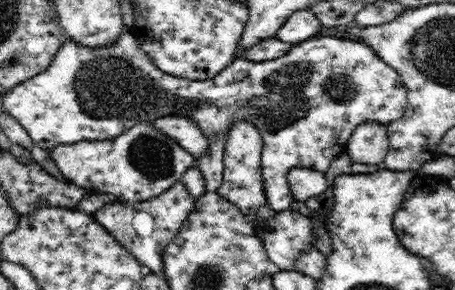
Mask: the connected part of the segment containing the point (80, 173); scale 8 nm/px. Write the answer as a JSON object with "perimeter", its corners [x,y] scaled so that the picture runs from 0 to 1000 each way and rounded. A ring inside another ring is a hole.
{"perimeter":[[[312,421],[237,483],[187,483],[158,497],[130,497],[108,514],[108,531],[149,621],[178,641],[191,669],[251,669],[259,697],[321,697],[365,662],[426,566],[426,541],[380,476],[347,448],[336,424]]]}

